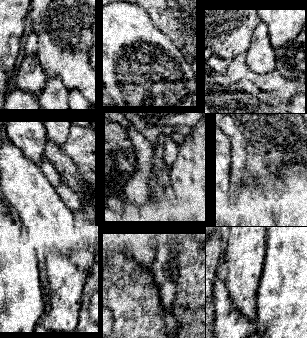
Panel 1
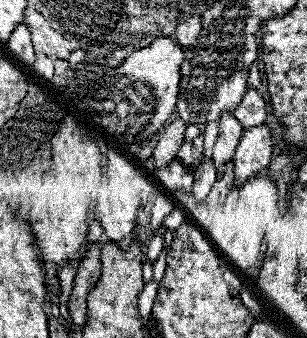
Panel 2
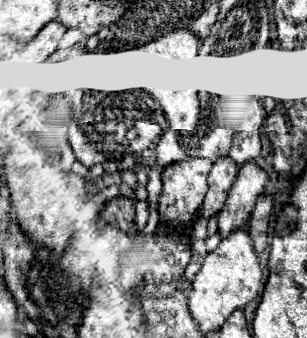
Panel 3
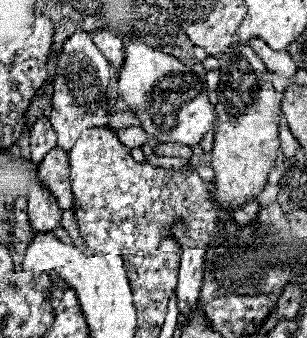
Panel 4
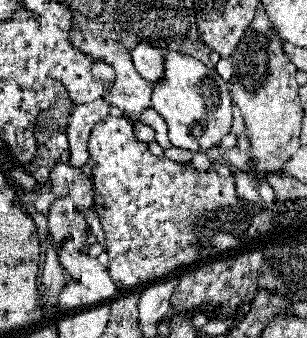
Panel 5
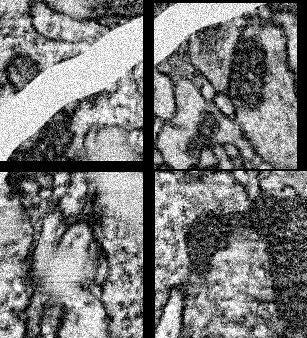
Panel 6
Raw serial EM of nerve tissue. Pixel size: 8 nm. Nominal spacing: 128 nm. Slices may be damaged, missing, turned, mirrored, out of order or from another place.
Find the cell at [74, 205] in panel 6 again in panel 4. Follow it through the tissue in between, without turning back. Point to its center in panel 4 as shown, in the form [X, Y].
[82, 79]

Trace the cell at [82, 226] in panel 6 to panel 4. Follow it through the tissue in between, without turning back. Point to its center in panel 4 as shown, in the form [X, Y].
[44, 215]

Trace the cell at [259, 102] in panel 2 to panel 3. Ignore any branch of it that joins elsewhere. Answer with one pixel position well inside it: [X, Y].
[246, 143]

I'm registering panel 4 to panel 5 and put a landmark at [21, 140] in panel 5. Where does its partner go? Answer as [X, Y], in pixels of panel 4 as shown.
[8, 116]

